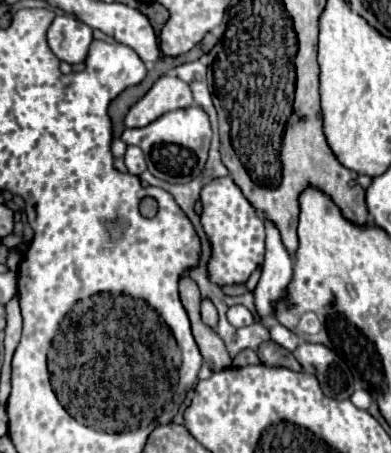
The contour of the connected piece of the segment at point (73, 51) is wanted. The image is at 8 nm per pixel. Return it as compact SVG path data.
M55 16L47 30L47 44L51 52L69 64L79 64L87 58L87 50L91 44L91 28L73 18L73 16Z

